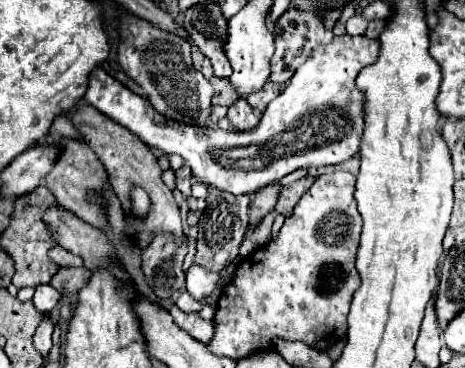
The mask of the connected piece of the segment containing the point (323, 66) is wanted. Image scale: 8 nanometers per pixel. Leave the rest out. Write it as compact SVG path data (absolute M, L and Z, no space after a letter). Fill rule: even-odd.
M350 34L336 36L328 46L316 48L306 64L294 72L280 96L266 106L258 126L244 132L208 126L200 128L170 120L156 112L150 102L144 102L142 96L130 92L124 84L106 74L102 68L94 68L90 72L90 84L84 100L140 136L148 146L154 146L166 154L182 156L200 182L230 194L254 194L298 168L338 164L358 154L362 132L362 94L354 80L364 66L376 60L378 48L378 40ZM238 146L266 146L266 164L242 170L232 168L230 158L224 158L222 162L222 150Z

